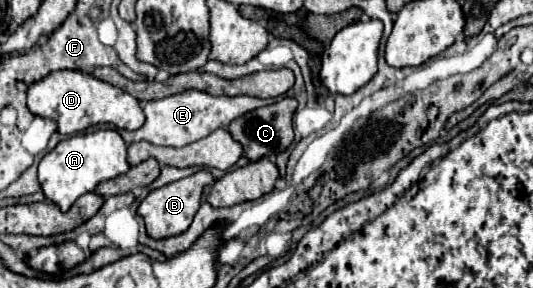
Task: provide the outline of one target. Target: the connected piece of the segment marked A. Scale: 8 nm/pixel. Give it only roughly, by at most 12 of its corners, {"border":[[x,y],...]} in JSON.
{"border":[[113,129],[59,141],[39,161],[45,197],[67,211],[127,171]]}

